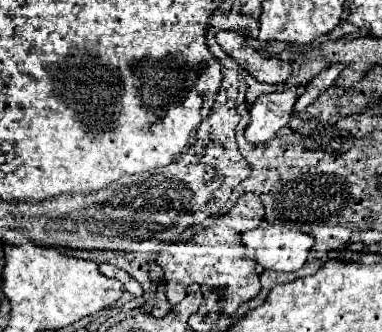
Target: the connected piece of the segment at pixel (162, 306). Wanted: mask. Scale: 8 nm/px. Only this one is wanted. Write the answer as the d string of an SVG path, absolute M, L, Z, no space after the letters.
M159 284L159 286L157 286L157 294L155 294L155 306L153 306L151 314L153 314L153 316L165 316L165 314L169 314L169 312L171 312L171 304L169 304L167 298L165 298L163 284Z

